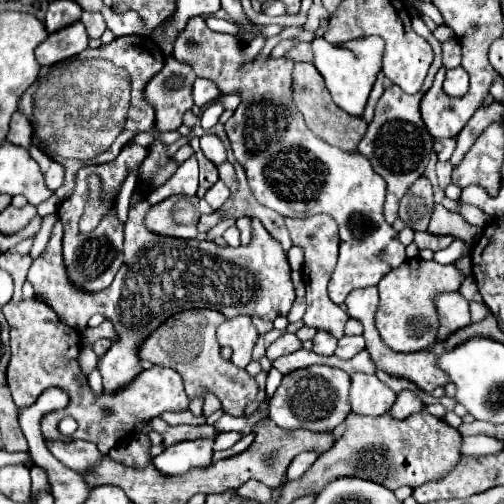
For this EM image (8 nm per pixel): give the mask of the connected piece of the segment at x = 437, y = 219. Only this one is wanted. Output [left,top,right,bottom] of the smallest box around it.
[429,204,479,244]

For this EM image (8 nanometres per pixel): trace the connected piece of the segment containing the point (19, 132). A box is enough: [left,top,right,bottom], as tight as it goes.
[7,112,33,148]

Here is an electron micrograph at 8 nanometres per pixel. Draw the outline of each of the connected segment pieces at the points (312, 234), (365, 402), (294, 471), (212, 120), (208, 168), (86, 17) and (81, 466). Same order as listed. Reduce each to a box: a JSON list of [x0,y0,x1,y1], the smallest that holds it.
[[285,214,349,338],[349,372,395,416],[287,452,317,480],[201,103,225,130],[195,150,219,198],[81,12,107,38],[45,440,103,472]]

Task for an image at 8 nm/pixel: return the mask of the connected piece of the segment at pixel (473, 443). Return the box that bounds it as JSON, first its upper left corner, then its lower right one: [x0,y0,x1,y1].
[461,436,503,456]

